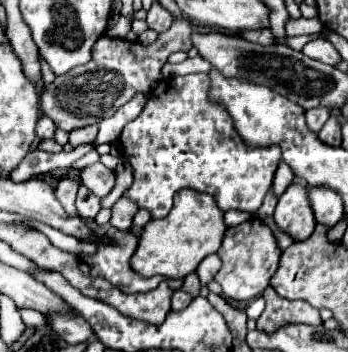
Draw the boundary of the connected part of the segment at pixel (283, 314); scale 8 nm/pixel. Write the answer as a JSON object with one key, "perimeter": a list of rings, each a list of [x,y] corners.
{"perimeter":[[[271,286],[263,292],[265,298],[265,310],[261,318],[257,320],[257,328],[265,334],[277,332],[285,324],[301,322],[301,324],[323,324],[319,310],[313,306],[307,306],[307,302],[299,300],[287,300],[279,296]]]}

